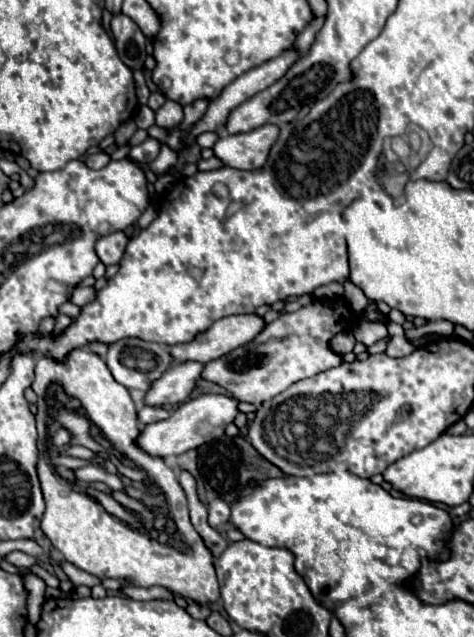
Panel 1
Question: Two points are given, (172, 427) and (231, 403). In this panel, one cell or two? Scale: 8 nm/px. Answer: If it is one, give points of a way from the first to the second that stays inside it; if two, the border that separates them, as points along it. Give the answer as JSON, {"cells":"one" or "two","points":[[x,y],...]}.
{"cells":"one","points":[[218,410]]}

